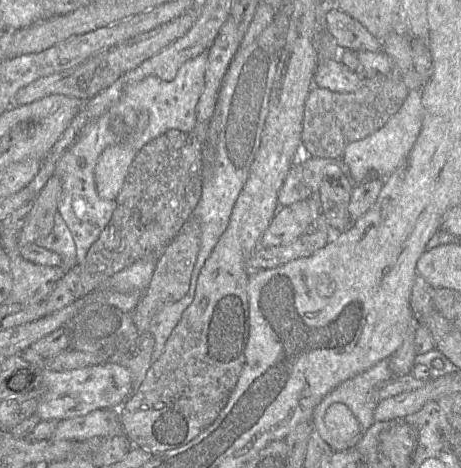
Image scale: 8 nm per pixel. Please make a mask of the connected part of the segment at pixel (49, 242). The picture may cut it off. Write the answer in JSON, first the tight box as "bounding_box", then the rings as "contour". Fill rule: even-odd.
{"bounding_box":[37,212,77,272],"contour":[[[56,212],[54,226],[49,235],[38,240],[37,245],[56,252],[62,259],[60,266],[65,272],[77,265],[76,245],[71,231],[63,220],[61,214]]]}

